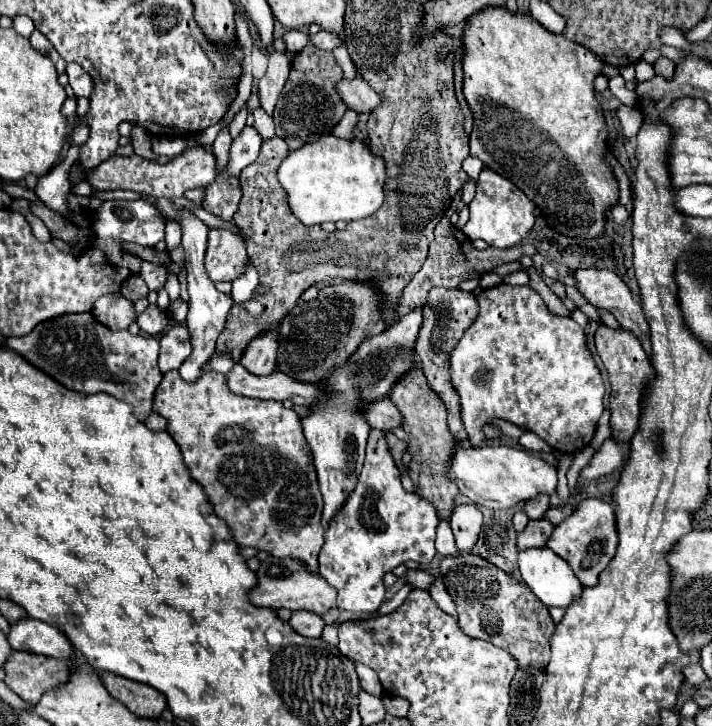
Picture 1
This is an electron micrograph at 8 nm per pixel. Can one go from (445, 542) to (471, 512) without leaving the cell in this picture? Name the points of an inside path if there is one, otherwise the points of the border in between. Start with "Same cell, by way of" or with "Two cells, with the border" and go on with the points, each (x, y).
Two cells, with the border (449, 519), (451, 529), (453, 530), (455, 545), (458, 554)

